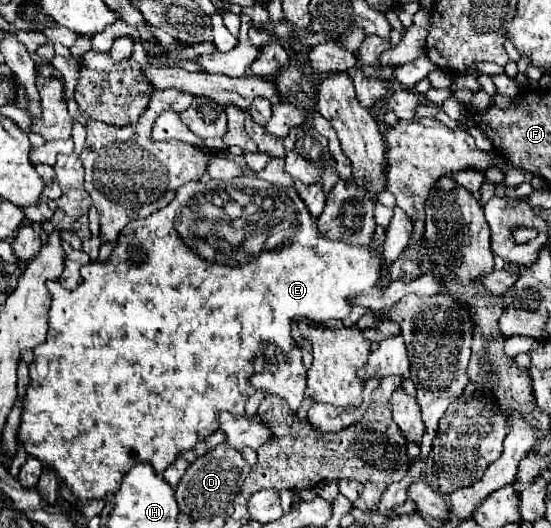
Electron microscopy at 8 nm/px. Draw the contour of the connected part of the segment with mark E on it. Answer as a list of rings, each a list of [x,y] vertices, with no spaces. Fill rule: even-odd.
[[[240,175],[240,177],[232,179],[232,181],[220,181],[220,179],[218,179],[218,181],[210,183],[210,185],[208,185],[208,183],[200,183],[200,181],[190,181],[190,183],[182,185],[180,191],[176,191],[172,203],[168,203],[164,209],[152,213],[152,215],[146,217],[146,219],[136,219],[136,221],[128,223],[126,229],[120,233],[118,245],[112,249],[112,255],[110,255],[106,261],[102,261],[102,263],[94,261],[92,265],[88,263],[88,265],[82,267],[82,283],[80,283],[74,291],[64,289],[58,281],[48,283],[48,291],[50,291],[50,295],[52,295],[52,307],[50,307],[50,313],[48,313],[48,317],[50,317],[50,329],[48,329],[46,341],[34,349],[34,363],[30,365],[30,379],[32,379],[32,381],[30,381],[30,385],[28,385],[28,389],[26,389],[26,397],[24,397],[24,403],[22,403],[22,409],[24,409],[24,411],[22,411],[22,419],[20,419],[18,437],[20,437],[20,441],[24,443],[26,451],[28,451],[32,457],[40,459],[44,465],[48,465],[52,471],[56,471],[58,477],[60,477],[60,479],[72,489],[72,493],[74,493],[76,497],[80,497],[80,499],[102,499],[106,493],[116,491],[116,487],[120,487],[120,479],[122,479],[136,463],[142,463],[142,461],[152,463],[154,471],[156,471],[156,473],[162,473],[168,465],[174,463],[174,459],[176,459],[182,451],[192,449],[192,447],[196,445],[198,439],[206,439],[208,435],[212,435],[212,433],[218,429],[218,415],[220,415],[222,411],[230,411],[232,415],[244,415],[244,405],[246,405],[248,397],[252,395],[252,393],[248,393],[248,383],[246,383],[246,381],[248,381],[248,375],[254,373],[254,359],[256,359],[258,355],[262,355],[262,351],[264,351],[264,347],[266,347],[268,343],[276,343],[280,349],[292,349],[292,347],[296,347],[296,343],[290,341],[290,321],[292,321],[294,317],[312,317],[312,319],[324,319],[324,321],[348,317],[350,311],[352,311],[352,297],[356,297],[356,295],[360,295],[360,293],[364,293],[364,291],[372,291],[372,289],[376,289],[376,287],[380,285],[380,281],[382,281],[382,277],[380,277],[382,265],[384,265],[384,251],[382,251],[382,247],[376,247],[376,249],[374,249],[372,245],[348,245],[348,243],[340,243],[340,241],[330,241],[330,239],[326,239],[326,235],[320,235],[316,217],[312,217],[312,213],[308,211],[306,203],[300,199],[300,195],[296,193],[294,187],[274,185],[274,183],[268,183],[268,181],[264,181],[264,179],[250,177],[250,175]],[[208,187],[210,187],[210,193],[212,193],[212,189],[216,189],[218,201],[216,201],[214,205],[212,205],[212,201],[210,201],[210,203],[208,203],[208,201],[202,201],[202,193],[206,195]],[[228,201],[240,203],[240,205],[244,207],[244,215],[242,215],[242,217],[230,217],[230,215],[224,211],[224,205],[226,205]],[[202,203],[206,205],[206,207],[204,207],[206,225],[210,225],[210,235],[208,235],[204,241],[202,241]],[[254,233],[260,233],[260,237],[266,235],[264,245],[252,245],[252,243],[250,243],[250,237],[252,237]]]

